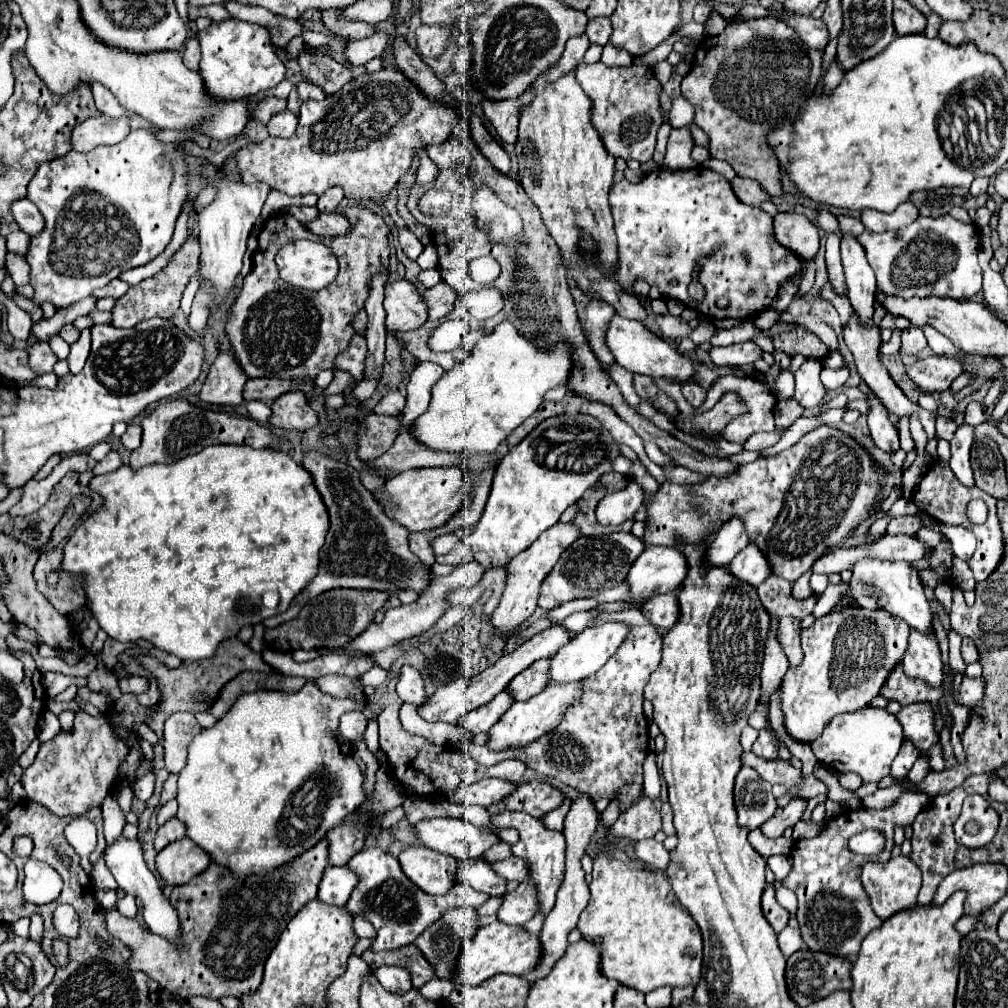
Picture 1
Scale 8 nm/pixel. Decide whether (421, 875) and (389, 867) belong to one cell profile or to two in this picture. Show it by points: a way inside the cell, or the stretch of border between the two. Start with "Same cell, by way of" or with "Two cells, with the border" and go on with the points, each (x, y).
Two cells, with the border (398, 858), (403, 872), (427, 894), (442, 896), (455, 884)

